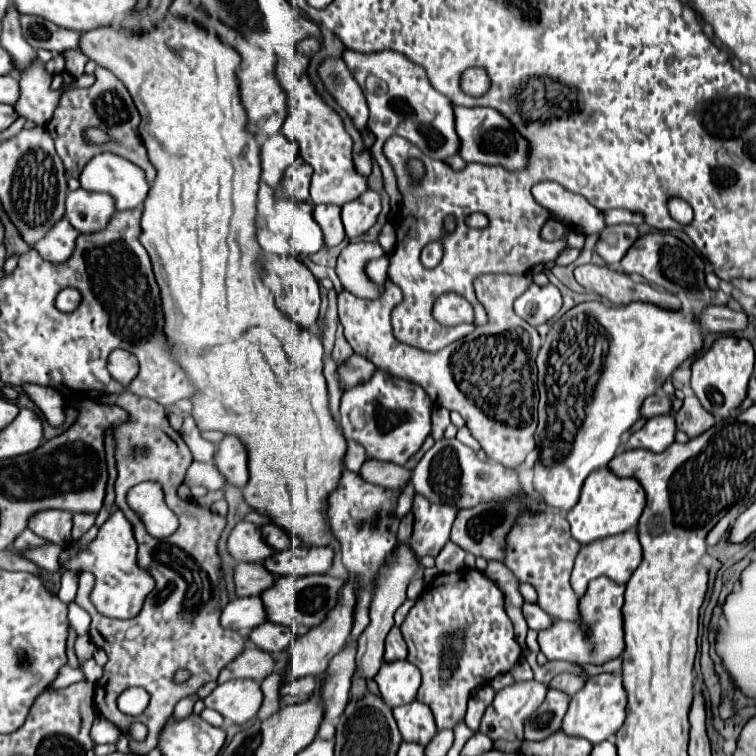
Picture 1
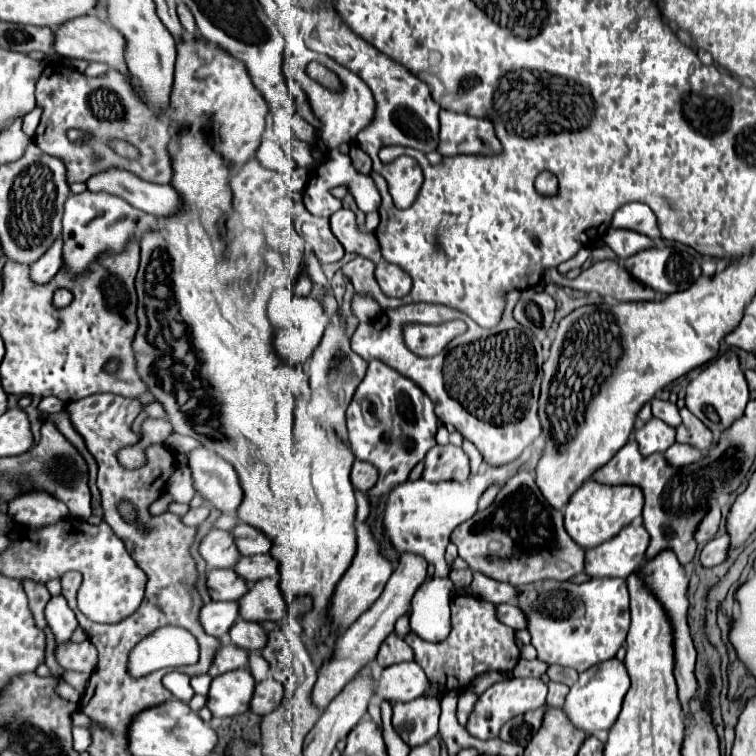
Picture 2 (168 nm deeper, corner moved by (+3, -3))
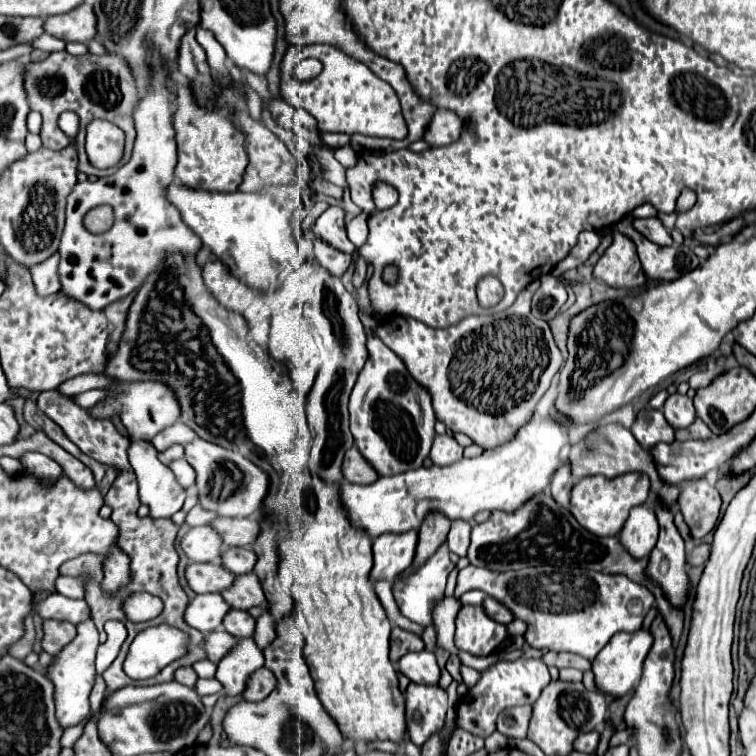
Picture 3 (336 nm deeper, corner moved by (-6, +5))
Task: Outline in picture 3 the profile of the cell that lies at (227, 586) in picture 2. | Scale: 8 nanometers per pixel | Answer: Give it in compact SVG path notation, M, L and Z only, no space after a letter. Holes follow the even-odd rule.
M187 564L185 578L195 594L221 592L233 584L233 574L219 564Z

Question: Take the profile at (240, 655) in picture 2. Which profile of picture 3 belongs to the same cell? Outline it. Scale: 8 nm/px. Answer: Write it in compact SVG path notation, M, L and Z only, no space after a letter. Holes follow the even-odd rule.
M215 630L215 632L205 636L205 646L203 648L207 652L207 658L217 664L219 658L223 658L235 644L237 644L237 638L233 638L225 630Z

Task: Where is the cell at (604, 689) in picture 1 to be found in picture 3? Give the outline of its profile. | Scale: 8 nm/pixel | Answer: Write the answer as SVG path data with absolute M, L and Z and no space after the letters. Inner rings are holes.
M641 628L633 634L625 634L625 632L615 634L615 638L611 638L611 642L607 642L607 646L593 660L593 674L595 674L595 682L597 682L599 690L603 690L605 694L613 694L613 696L631 692L641 680L643 660L647 656L647 652L651 650L651 644L653 644L653 636L645 628Z

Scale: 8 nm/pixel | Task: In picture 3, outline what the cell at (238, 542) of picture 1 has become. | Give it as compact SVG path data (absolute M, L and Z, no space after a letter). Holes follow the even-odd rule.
M197 526L181 538L181 548L191 560L189 564L219 564L223 542L211 526Z

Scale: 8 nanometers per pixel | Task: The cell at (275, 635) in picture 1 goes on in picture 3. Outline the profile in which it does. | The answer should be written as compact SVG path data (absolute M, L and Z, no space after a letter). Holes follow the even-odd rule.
M229 610L223 618L223 628L235 638L247 638L255 632L255 620L249 616L249 612Z

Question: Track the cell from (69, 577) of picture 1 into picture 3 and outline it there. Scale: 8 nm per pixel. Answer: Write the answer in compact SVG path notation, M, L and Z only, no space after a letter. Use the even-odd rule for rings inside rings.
M51 594L37 604L35 604L35 596L33 596L31 604L33 604L33 612L37 612L41 618L67 620L71 624L79 624L89 618L89 606L85 600L71 600L61 594Z

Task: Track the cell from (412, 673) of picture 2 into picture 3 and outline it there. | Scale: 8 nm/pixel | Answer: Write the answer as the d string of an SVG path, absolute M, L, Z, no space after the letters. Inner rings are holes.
M411 652L399 660L399 670L415 684L437 684L441 670L431 652Z

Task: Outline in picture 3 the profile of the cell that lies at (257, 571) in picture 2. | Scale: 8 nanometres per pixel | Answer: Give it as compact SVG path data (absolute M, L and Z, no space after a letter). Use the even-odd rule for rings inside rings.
M225 548L221 554L221 564L231 574L249 574L257 562L257 556L251 548Z

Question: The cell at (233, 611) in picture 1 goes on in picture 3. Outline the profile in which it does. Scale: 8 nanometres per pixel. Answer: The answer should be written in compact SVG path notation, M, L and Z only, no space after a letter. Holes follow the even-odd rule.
M203 594L203 596L195 596L187 604L185 622L203 634L209 634L221 628L221 620L227 612L229 606L219 594Z

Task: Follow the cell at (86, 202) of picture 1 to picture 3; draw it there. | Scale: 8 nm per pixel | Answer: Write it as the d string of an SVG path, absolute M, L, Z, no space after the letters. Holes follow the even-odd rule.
M159 68L149 88L149 94L139 102L139 108L135 110L133 116L137 138L131 160L107 178L99 178L95 182L89 180L79 182L67 196L67 224L57 250L61 256L57 274L61 280L61 292L77 302L83 302L91 310L103 310L111 302L117 302L119 298L125 298L141 288L143 282L147 280L147 274L151 274L151 270L155 270L155 266L159 266L159 262L169 254L179 252L183 256L195 256L203 246L201 238L187 224L183 224L179 210L167 200L167 186L175 180L173 168L177 164L177 144L171 126L171 108L169 108L171 94L163 84L165 84L165 72ZM101 204L109 204L113 208L115 222L105 234L93 236L83 228L83 216L87 210Z

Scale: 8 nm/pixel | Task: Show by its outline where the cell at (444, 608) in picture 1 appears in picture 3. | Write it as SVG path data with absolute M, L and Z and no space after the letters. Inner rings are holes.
M463 606L457 614L455 646L475 656L495 652L507 638L507 628L491 620L483 606Z

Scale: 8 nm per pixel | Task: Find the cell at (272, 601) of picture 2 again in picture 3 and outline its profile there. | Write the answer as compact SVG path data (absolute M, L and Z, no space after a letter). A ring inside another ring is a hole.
M253 572L245 576L235 576L233 586L229 586L227 590L221 590L219 594L231 608L237 608L237 610L249 610L253 606L265 604L261 582Z

